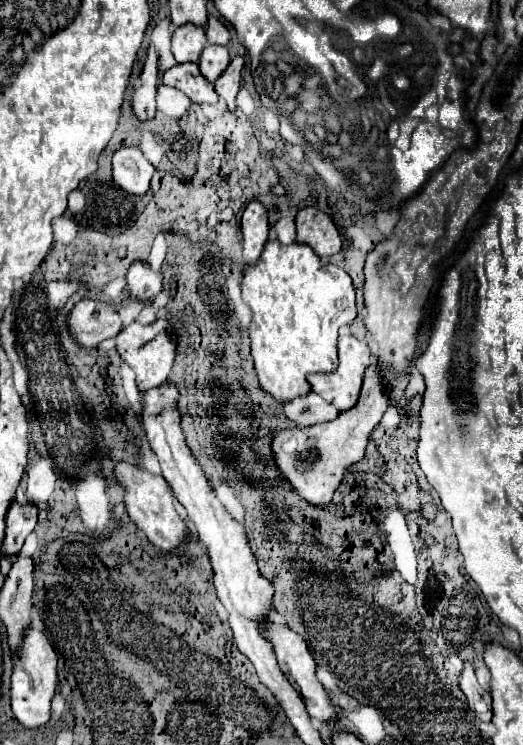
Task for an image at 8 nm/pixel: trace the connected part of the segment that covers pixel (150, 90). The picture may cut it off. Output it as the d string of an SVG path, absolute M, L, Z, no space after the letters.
M154 46L148 48L148 60L144 64L144 70L140 74L140 86L134 90L132 96L132 108L134 114L144 122L152 120L156 114L156 90L158 90L158 54Z

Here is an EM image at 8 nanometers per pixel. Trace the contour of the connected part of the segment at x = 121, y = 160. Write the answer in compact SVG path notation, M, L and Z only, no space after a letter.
M138 146L120 148L112 158L114 182L130 194L146 194L156 168L144 158Z

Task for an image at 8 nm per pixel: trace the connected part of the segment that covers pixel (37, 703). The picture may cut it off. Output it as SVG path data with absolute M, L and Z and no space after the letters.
M32 626L24 630L24 638L18 646L18 658L14 662L14 674L12 674L12 712L16 720L26 728L40 728L50 720L50 702L58 686L56 678L56 662L58 656L50 642L46 640L46 634Z

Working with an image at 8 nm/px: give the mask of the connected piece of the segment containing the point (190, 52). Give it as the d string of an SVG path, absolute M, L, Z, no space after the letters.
M184 24L172 34L172 54L176 62L198 62L202 50L208 46L202 26Z

